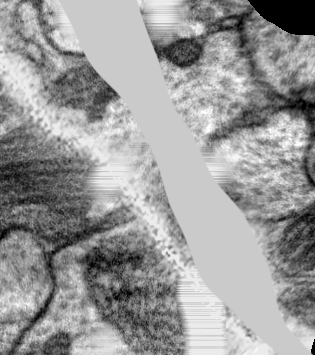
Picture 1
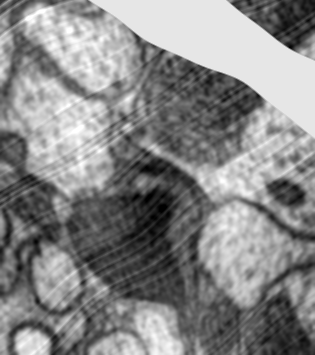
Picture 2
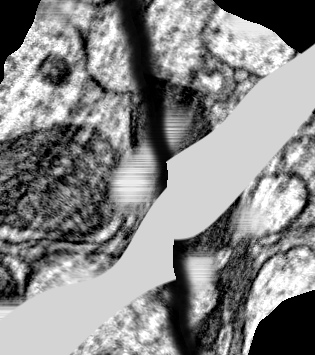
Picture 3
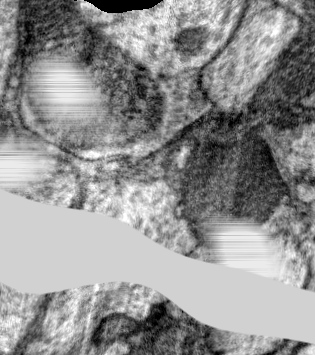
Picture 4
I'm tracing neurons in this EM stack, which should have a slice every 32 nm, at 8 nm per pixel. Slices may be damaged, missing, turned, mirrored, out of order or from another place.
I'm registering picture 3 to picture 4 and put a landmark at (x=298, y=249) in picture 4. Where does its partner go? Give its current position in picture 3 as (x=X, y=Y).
(x=278, y=174)

